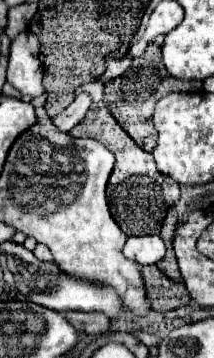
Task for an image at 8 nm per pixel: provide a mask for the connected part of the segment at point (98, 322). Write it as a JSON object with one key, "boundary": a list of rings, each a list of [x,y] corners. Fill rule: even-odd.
{"boundary":[[[66,313],[66,319],[88,335],[104,335],[110,331],[110,319],[104,313]]]}

